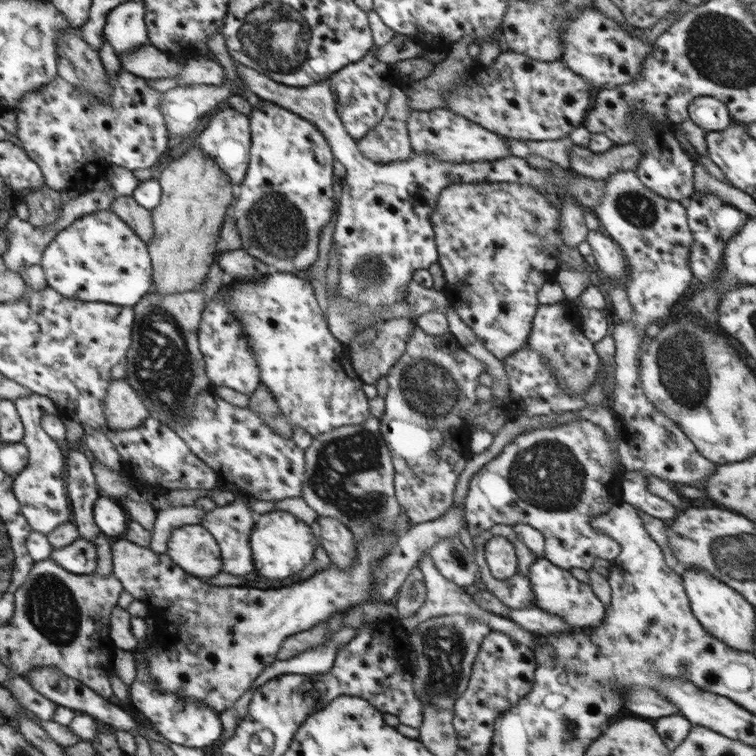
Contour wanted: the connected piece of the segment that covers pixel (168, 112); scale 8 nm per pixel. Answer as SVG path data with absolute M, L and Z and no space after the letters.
M217 30L216 33L212 34L212 37L208 37L205 43L209 48L209 56L224 69L226 80L224 80L222 86L210 86L206 84L182 85L163 92L162 116L164 116L166 128L169 129L170 136L188 137L190 132L198 130L200 120L202 120L206 114L214 112L220 102L224 102L224 100L236 94L238 89L248 88L248 86L242 82L242 78L238 78L238 72L236 72L236 66L234 66L233 63L234 60L227 54L226 42L221 30Z

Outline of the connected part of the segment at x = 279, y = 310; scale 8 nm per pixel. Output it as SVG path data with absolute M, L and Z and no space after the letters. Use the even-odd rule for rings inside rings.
M276 272L260 277L260 281L226 279L220 291L226 291L224 298L230 304L230 312L242 322L242 332L250 336L250 346L261 369L260 386L270 392L279 412L293 430L308 432L314 438L341 427L362 424L371 417L369 400L363 392L364 383L352 366L348 347L330 332L310 281L292 273Z

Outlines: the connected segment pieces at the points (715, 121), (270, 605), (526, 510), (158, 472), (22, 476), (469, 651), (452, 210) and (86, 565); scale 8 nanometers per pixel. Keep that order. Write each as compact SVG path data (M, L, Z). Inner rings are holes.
M698 96L688 104L689 119L707 131L722 131L733 119L725 103L711 97Z
M123 538L114 539L111 550L113 575L125 585L126 592L130 592L136 600L143 602L151 609L148 616L149 618L152 618L152 621L154 620L156 632L152 642L144 642L139 648L140 651L144 651L144 655L146 655L146 659L148 659L146 664L148 664L149 667L149 676L153 678L152 683L158 683L162 689L166 689L166 691L170 691L170 693L178 693L178 695L184 697L184 699L202 701L202 703L206 703L208 707L212 707L214 711L222 712L233 708L236 700L238 700L238 698L240 698L240 696L242 696L242 694L252 686L252 682L257 680L258 676L260 676L261 673L270 666L270 664L276 661L278 650L280 650L280 647L287 636L292 636L297 632L307 631L309 628L317 625L321 626L326 622L326 620L328 620L328 618L332 618L334 614L338 614L338 612L348 612L348 610L352 610L352 608L356 608L356 606L368 602L368 600L376 594L374 587L372 587L372 582L374 582L374 575L372 574L374 574L374 568L378 566L378 562L390 554L392 546L388 544L389 542L387 542L387 540L374 544L366 543L364 545L356 543L356 559L354 559L354 563L352 563L348 569L340 569L340 567L332 563L328 565L326 569L314 573L310 579L304 579L303 581L298 581L293 585L279 587L277 589L259 589L258 587L250 586L210 586L210 584L202 582L199 577L187 573L185 569L180 568L180 566L178 566L178 564L168 556L168 554L156 554L156 552L152 552L152 548L150 547L142 548L141 546L133 544Z
M566 420L566 424L562 424L556 428L543 428L533 430L532 432L526 432L520 434L514 438L510 444L506 445L502 452L498 454L491 462L488 462L479 472L473 475L469 482L468 494L464 501L464 512L467 520L467 530L470 537L473 539L475 536L480 535L487 530L491 530L495 525L507 525L514 526L516 524L528 524L533 528L536 528L545 539L545 549L542 556L546 557L552 564L564 568L564 570L572 570L572 568L584 568L584 570L590 570L593 568L594 560L602 558L602 560L611 561L613 558L618 557L621 552L621 546L616 540L606 536L606 534L596 532L591 528L589 524L592 517L596 515L604 514L610 511L614 506L618 506L623 502L621 479L623 478L622 472L624 470L617 470L617 466L621 466L621 457L618 453L618 444L610 441L611 435L598 424L590 422L590 420Z
M152 418L143 421L141 426L126 431L106 431L126 467L126 473L143 482L163 486L166 489L218 488L218 474L197 458L174 430Z
M30 392L25 398L18 398L15 404L25 422L25 440L21 442L28 448L29 460L27 466L13 477L13 491L32 530L48 535L60 524L70 520L70 499L66 490L66 455L62 454L58 442L50 438L41 426L42 416L58 415L58 409L50 398Z
M448 614L422 621L416 627L416 634L410 633L411 648L418 661L412 688L422 702L422 709L434 705L438 710L453 712L454 704L467 688L482 641L490 631L488 624L466 614Z
M494 182L478 184L452 184L449 188L444 188L436 206L432 211L430 220L434 229L435 241L438 251L438 264L442 267L443 275L446 279L446 286L442 290L444 295L450 299L450 305L454 311L460 315L460 319L470 327L478 337L482 339L484 346L496 356L503 360L507 355L513 354L526 345L534 315L536 314L539 302L537 301L538 291L544 286L544 283L554 280L562 263L559 259L560 247L558 247L558 236L560 228L560 205L548 200L545 192L536 191L527 185Z
M79 537L72 544L60 549L53 549L49 556L56 564L68 572L90 574L97 570L98 552L96 544Z

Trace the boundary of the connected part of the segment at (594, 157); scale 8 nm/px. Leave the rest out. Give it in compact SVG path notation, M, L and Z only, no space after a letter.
M616 144L602 153L594 153L588 147L572 146L570 151L570 168L581 175L604 180L618 170L636 170L644 148L638 144Z

